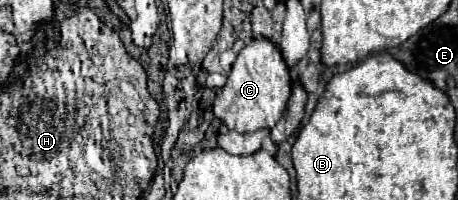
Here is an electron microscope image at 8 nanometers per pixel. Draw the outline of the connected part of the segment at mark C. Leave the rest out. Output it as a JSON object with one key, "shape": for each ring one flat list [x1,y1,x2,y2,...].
{"shape":[[253,38,239,54,227,76,227,84,217,92,213,102,215,116,227,128,239,132,255,132,273,128,287,106,291,94,291,76,281,50,269,38]]}

